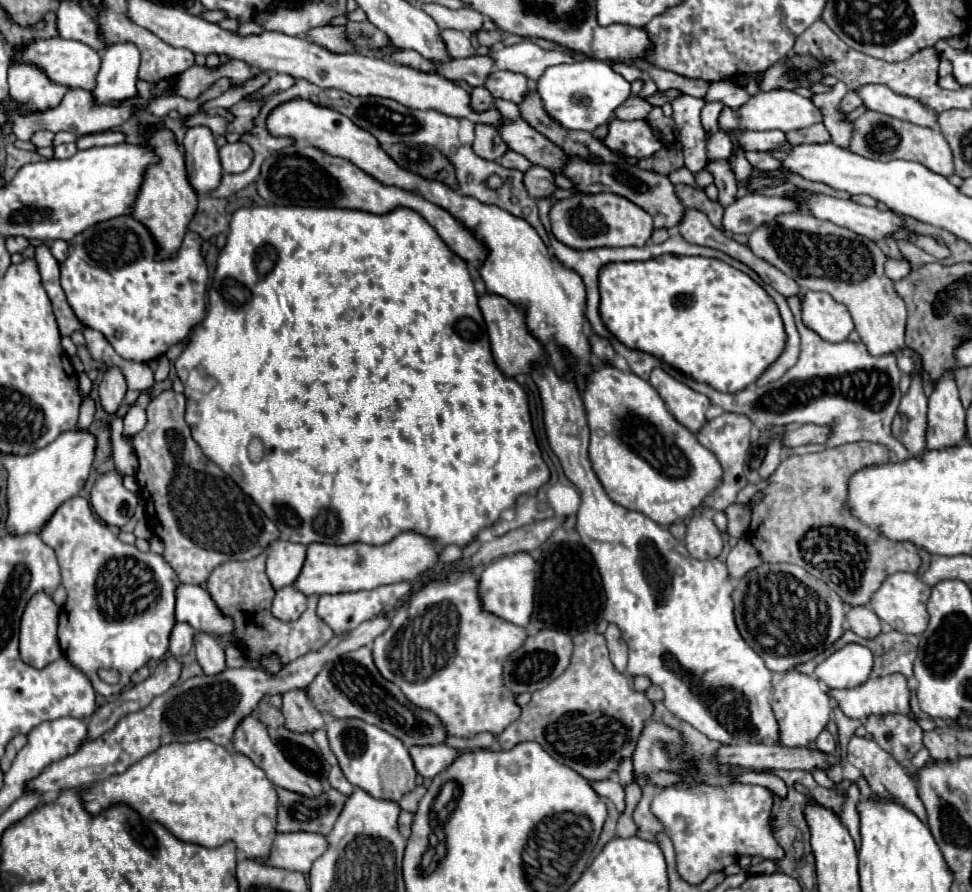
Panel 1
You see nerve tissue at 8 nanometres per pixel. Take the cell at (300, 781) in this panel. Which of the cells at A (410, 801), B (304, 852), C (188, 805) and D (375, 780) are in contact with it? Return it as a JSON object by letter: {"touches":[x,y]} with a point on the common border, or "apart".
{"A":"apart","B":"apart","C":{"touches":[256,764]},"D":"apart"}

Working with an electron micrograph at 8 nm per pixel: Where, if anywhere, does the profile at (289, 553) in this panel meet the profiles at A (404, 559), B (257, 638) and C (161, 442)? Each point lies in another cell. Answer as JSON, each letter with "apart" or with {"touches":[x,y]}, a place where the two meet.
{"A":{"touches":[302,566]},"B":{"touches":[266,573]},"C":{"touches":[272,543]}}

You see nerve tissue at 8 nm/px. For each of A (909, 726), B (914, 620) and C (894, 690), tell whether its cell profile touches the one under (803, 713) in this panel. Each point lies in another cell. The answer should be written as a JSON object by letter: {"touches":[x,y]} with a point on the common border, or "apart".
{"A":"apart","B":"apart","C":{"touches":[829,697]}}

